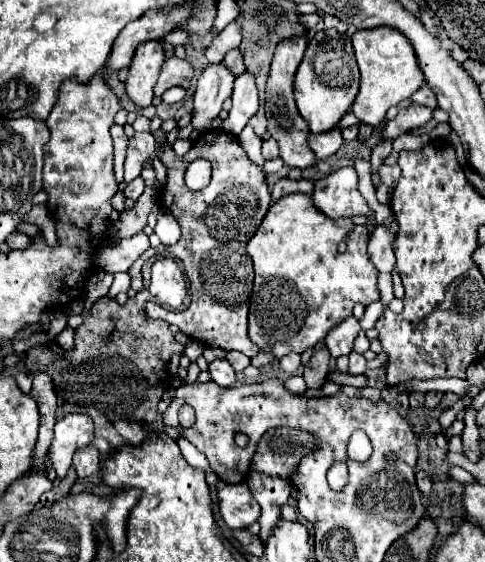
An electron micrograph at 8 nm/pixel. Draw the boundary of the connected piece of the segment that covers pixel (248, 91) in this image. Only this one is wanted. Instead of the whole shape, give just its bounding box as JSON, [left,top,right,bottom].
[221,72,259,136]

